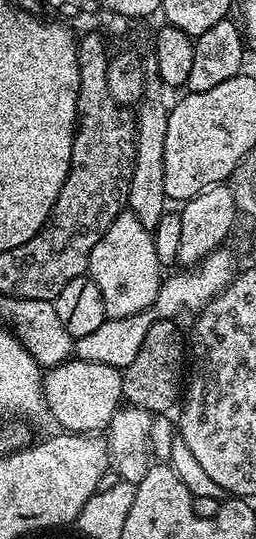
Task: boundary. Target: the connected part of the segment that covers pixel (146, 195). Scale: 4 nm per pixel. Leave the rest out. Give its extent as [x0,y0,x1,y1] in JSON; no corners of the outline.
[127,56,177,231]

